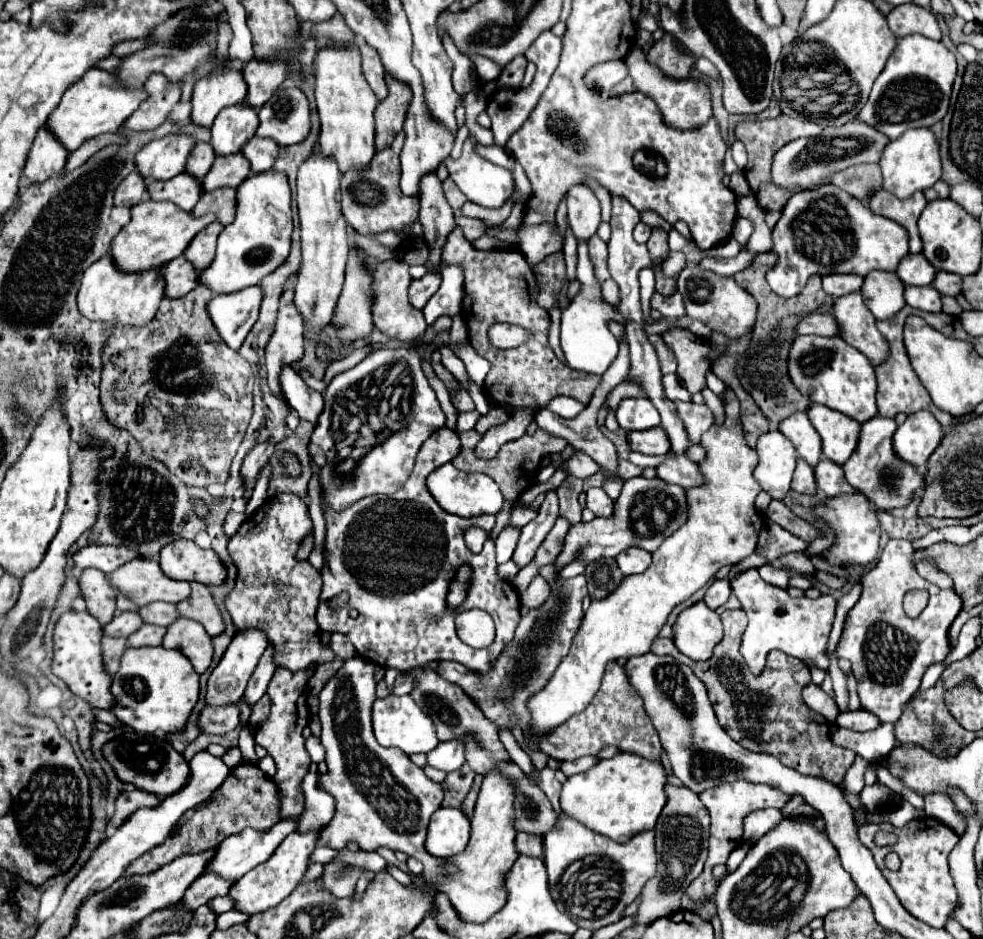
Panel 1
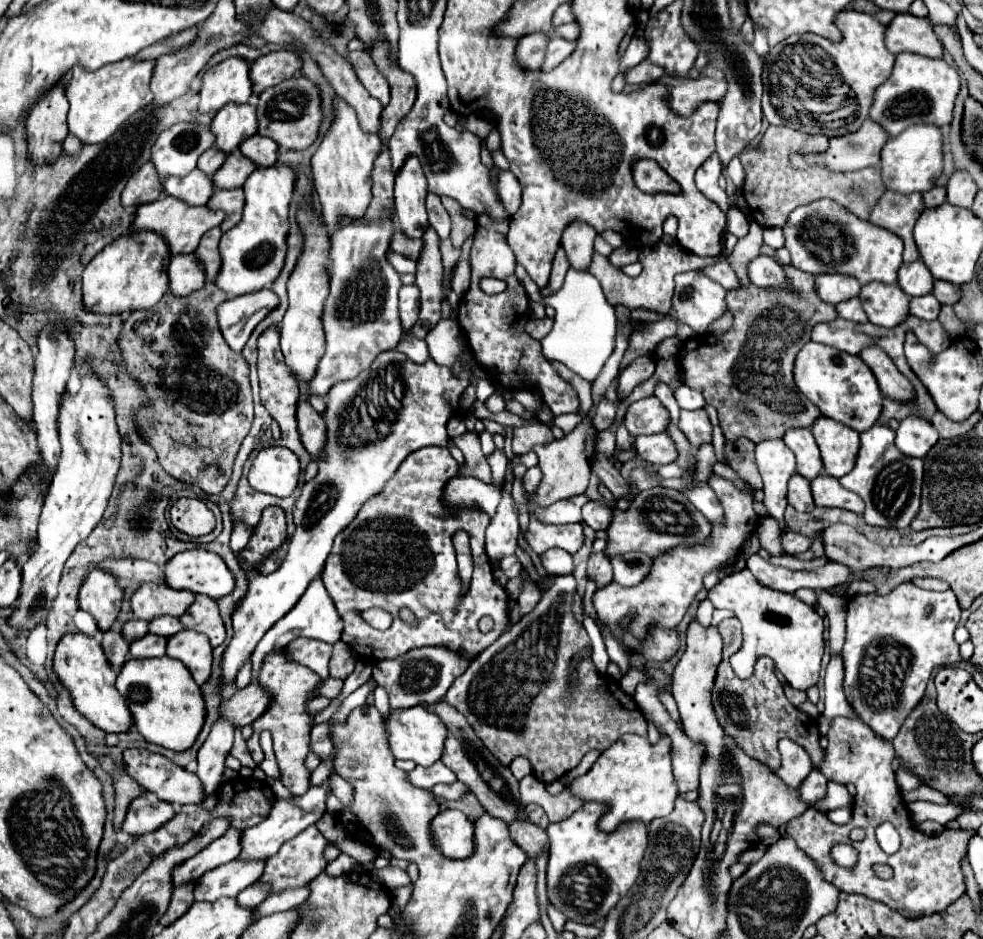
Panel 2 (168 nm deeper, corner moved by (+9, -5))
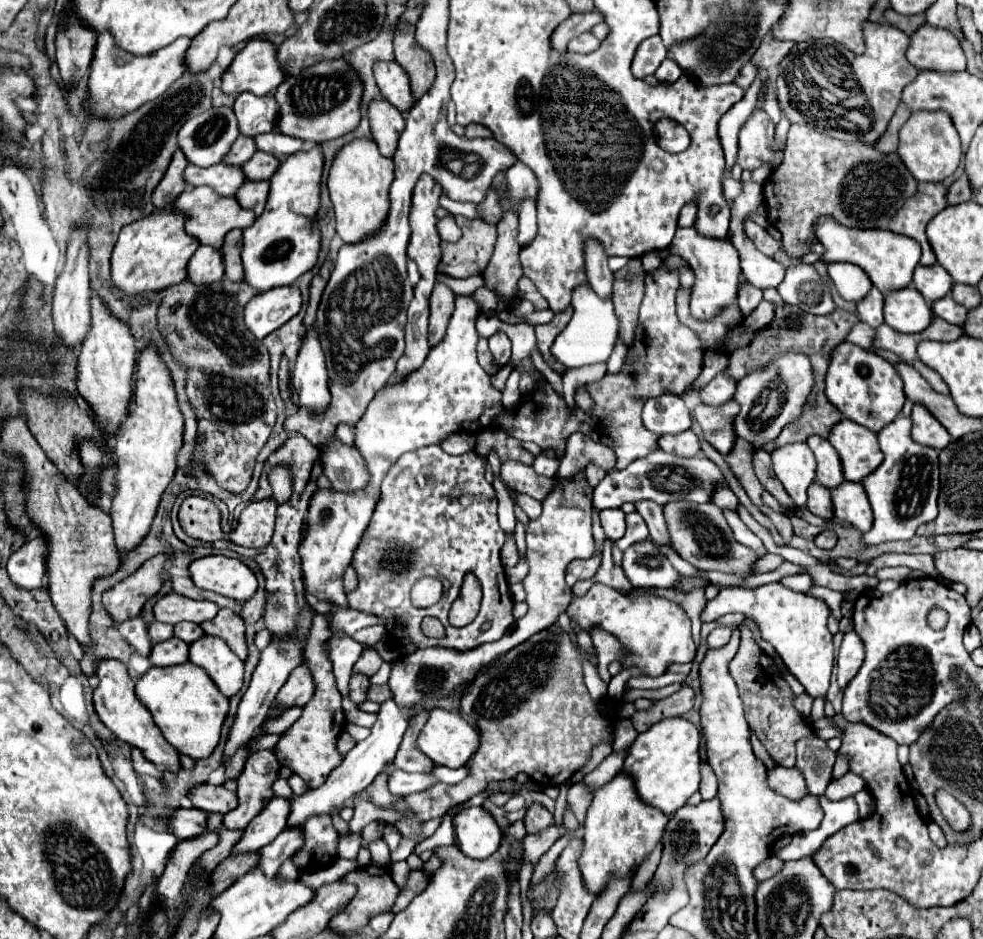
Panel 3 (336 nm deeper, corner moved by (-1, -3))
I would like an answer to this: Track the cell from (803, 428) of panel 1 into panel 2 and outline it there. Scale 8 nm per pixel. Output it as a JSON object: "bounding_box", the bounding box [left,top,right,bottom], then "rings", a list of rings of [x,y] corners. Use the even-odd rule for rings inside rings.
{"bounding_box":[783,427,823,479],"rings":[[[807,427],[787,429],[787,433],[783,435],[783,443],[795,453],[799,475],[813,479],[815,475],[823,473],[823,469],[821,469],[823,463],[821,463],[817,443],[815,443],[815,439]]]}

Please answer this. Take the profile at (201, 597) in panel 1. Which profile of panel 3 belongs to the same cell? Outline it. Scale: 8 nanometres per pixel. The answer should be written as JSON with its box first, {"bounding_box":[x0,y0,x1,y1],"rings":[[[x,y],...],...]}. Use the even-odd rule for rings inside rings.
{"bounding_box":[201,609,247,659],"rings":[[[221,609],[213,621],[201,623],[201,629],[207,635],[221,637],[239,659],[247,659],[247,643],[245,643],[245,623],[237,613],[229,613],[229,609]]]}

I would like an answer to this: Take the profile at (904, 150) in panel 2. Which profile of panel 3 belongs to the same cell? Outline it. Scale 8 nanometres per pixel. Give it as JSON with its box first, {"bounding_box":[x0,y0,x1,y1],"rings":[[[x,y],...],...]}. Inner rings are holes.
{"bounding_box":[899,111,961,181],"rings":[[[915,111],[899,133],[899,155],[917,181],[945,181],[955,173],[961,159],[959,133],[945,111]]]}

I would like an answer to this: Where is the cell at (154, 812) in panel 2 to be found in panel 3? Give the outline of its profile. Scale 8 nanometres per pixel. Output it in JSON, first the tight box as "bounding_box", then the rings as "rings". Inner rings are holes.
{"bounding_box":[169,809,207,839],"rings":[[[177,809],[169,819],[169,827],[183,839],[199,837],[207,831],[207,813],[201,809]]]}

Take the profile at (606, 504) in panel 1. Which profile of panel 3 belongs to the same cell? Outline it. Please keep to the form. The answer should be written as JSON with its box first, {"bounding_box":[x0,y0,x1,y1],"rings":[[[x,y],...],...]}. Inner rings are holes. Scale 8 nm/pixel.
{"bounding_box":[601,509,625,541],"rings":[[[603,509],[601,525],[603,525],[605,537],[611,541],[617,541],[625,535],[625,513],[621,509]]]}

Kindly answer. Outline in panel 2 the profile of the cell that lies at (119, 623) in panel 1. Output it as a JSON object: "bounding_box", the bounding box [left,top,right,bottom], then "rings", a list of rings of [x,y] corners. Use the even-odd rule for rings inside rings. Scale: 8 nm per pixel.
{"bounding_box":[121,619,149,643],"rings":[[[131,619],[131,621],[123,623],[123,627],[121,627],[121,635],[123,635],[123,639],[127,643],[143,637],[147,631],[149,631],[147,629],[147,621],[137,621],[137,619]]]}

